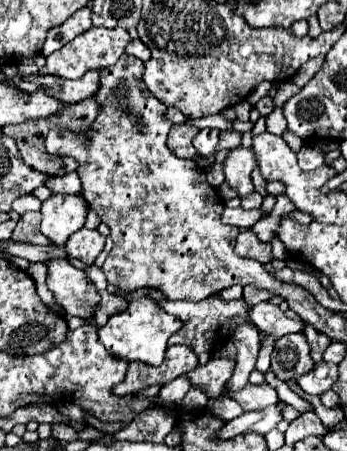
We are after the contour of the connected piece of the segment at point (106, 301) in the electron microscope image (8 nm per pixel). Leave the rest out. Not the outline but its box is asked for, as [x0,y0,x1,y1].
[95,291,127,327]

